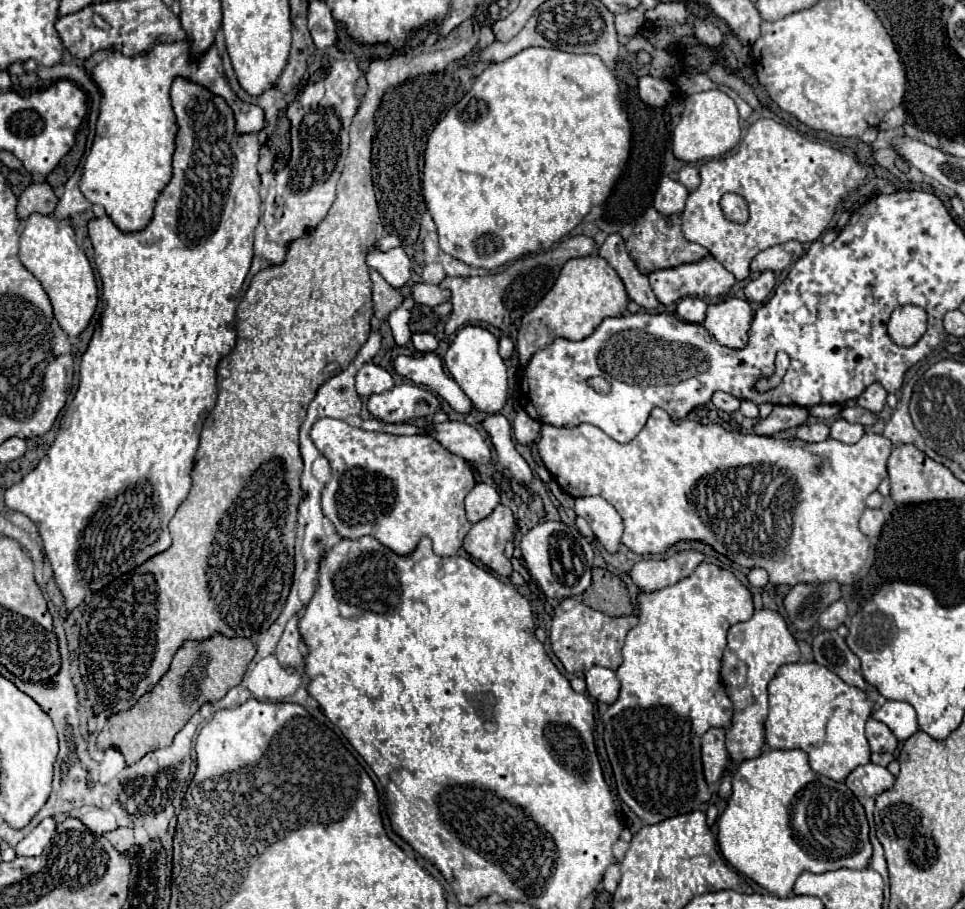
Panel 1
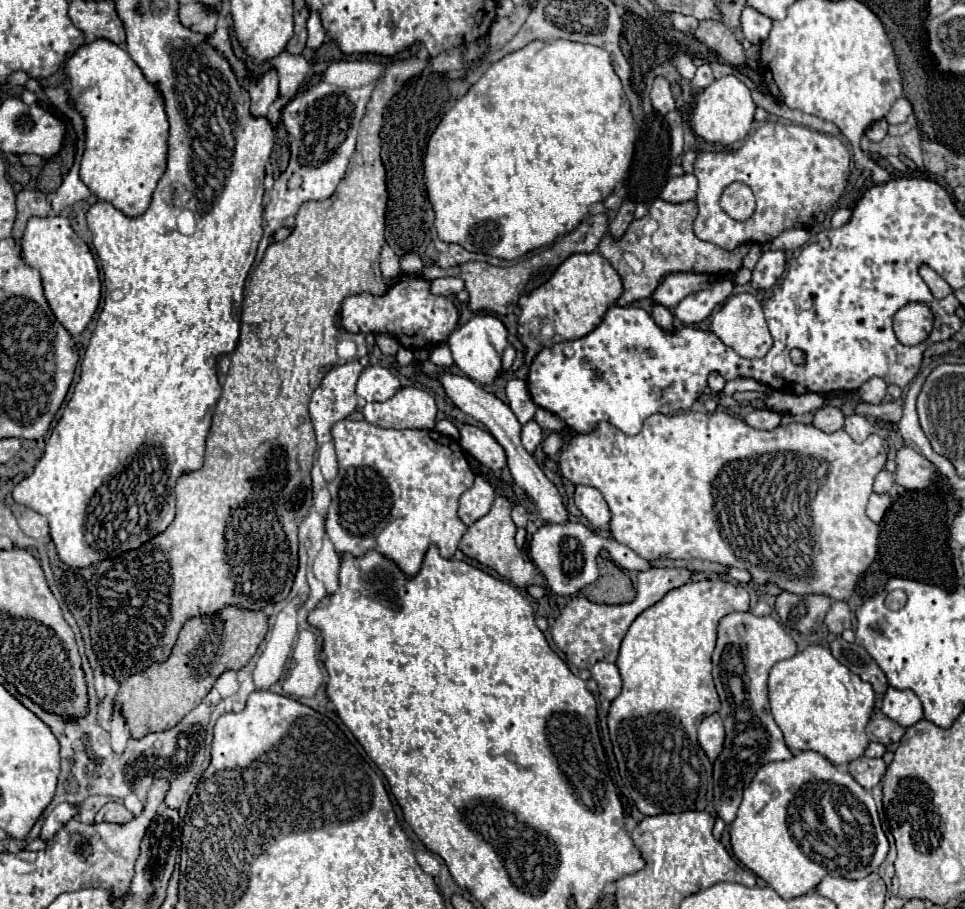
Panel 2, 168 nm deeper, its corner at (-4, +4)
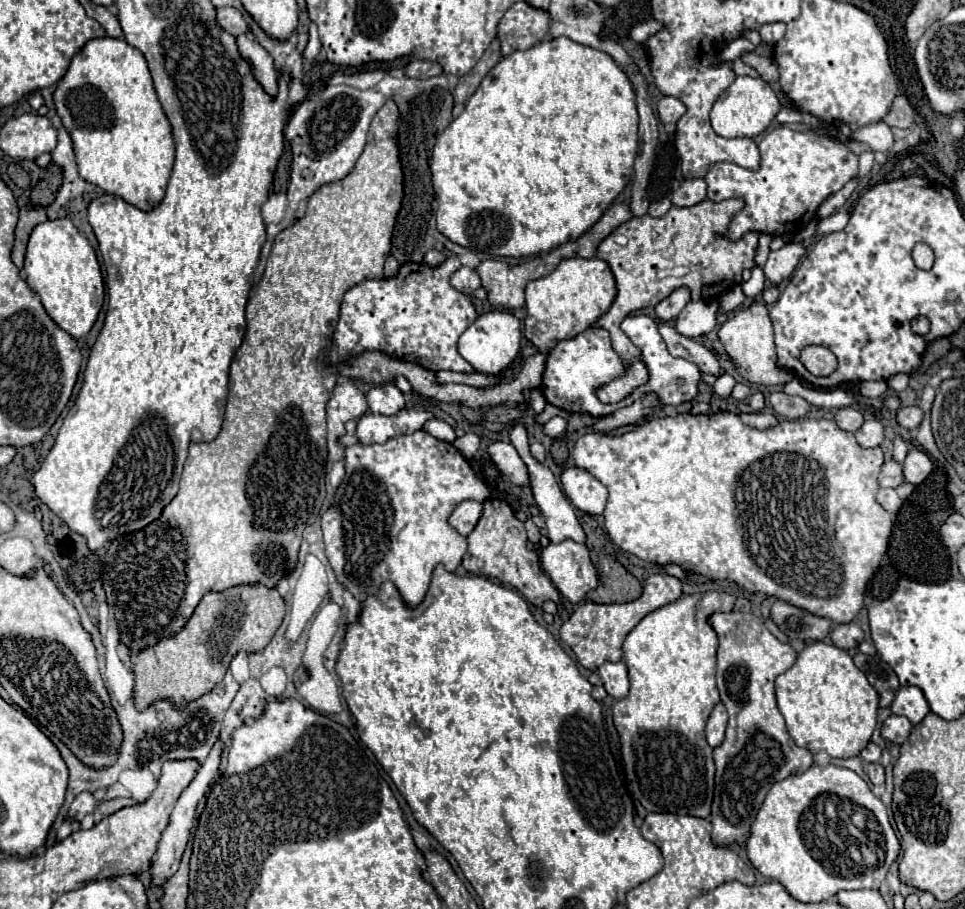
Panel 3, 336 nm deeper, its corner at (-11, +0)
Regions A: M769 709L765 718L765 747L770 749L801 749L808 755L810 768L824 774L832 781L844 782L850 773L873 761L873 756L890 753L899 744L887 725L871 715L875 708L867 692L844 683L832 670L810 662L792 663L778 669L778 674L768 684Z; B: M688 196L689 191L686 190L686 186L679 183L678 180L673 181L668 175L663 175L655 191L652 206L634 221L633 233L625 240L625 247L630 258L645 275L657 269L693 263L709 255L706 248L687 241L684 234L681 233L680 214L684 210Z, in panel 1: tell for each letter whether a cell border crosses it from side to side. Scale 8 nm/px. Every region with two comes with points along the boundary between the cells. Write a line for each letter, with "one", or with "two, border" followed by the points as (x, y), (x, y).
A: two, border (870, 715), (865, 722), (864, 733), (872, 756)
B: two, border (652, 206), (664, 215), (674, 213), (679, 215)

